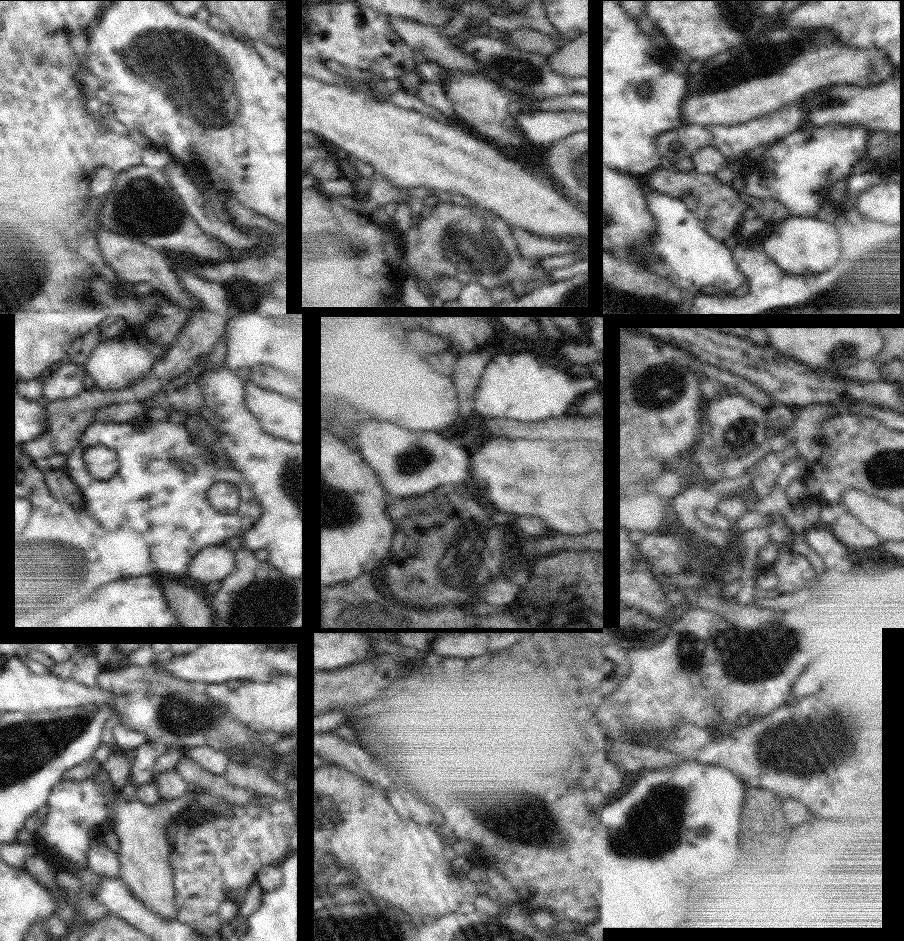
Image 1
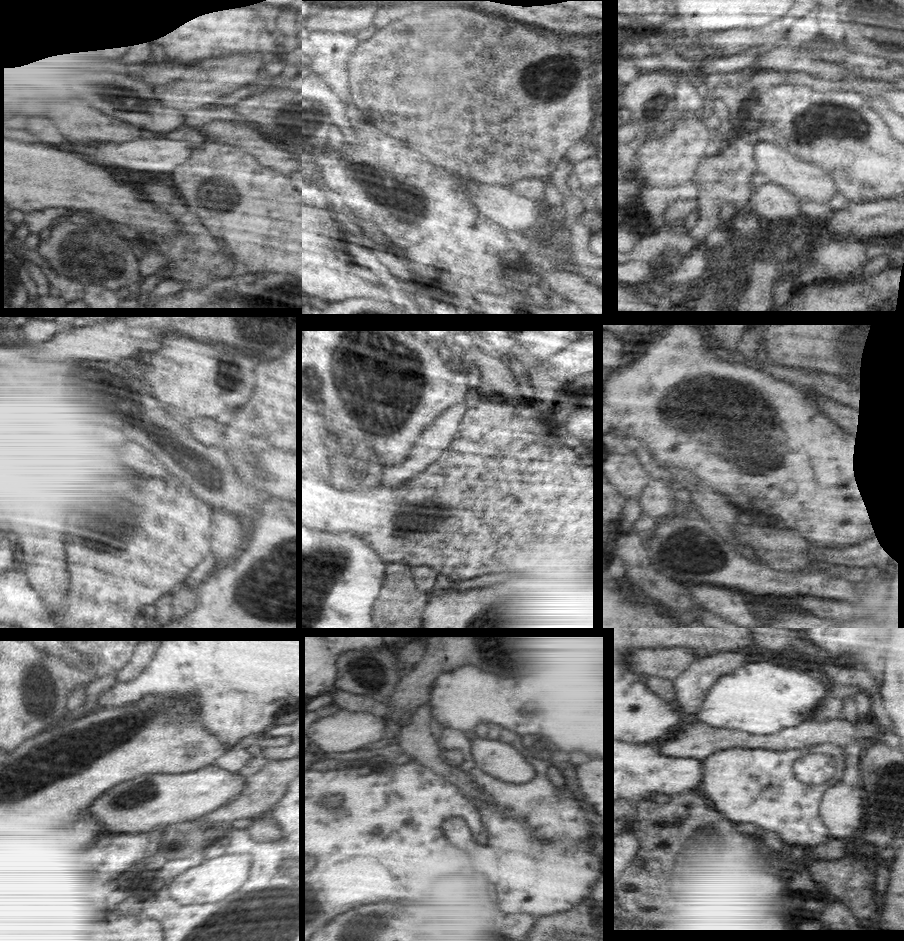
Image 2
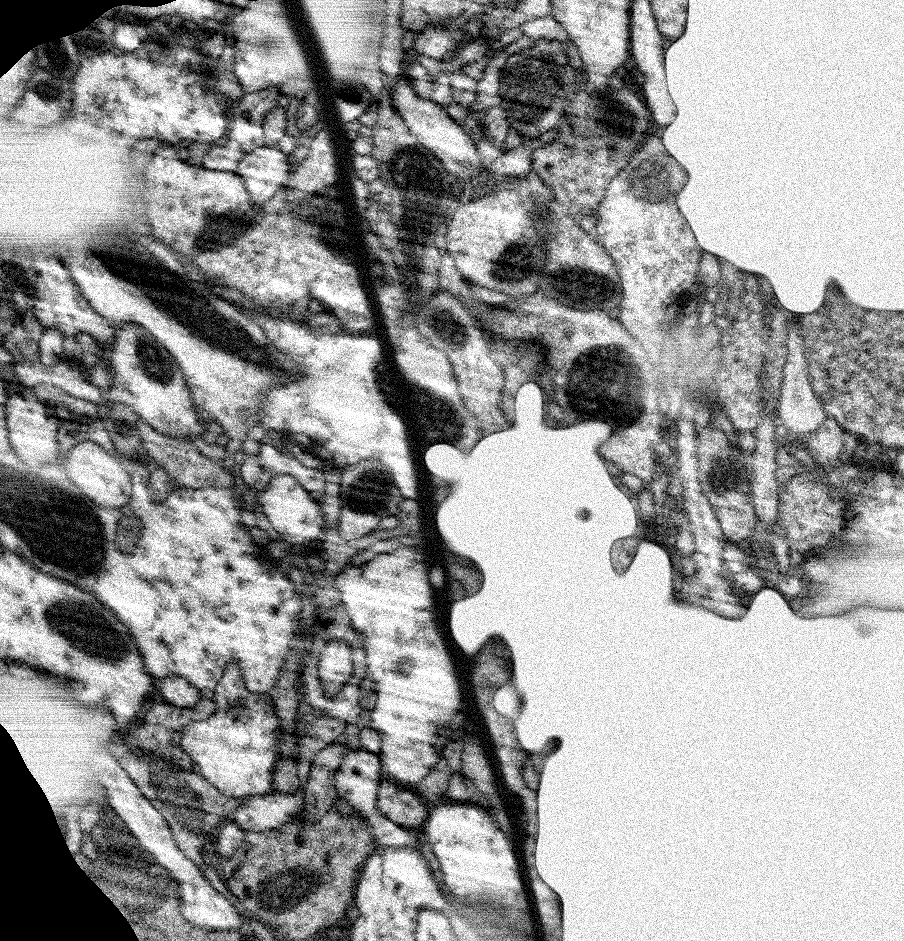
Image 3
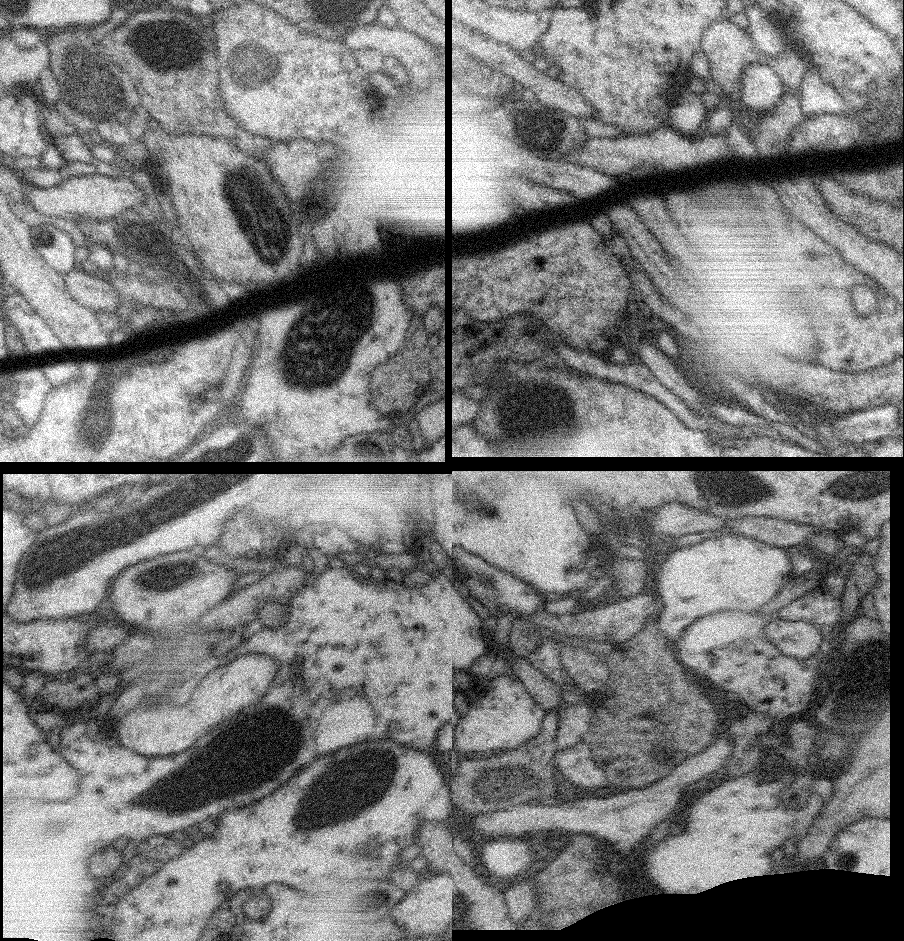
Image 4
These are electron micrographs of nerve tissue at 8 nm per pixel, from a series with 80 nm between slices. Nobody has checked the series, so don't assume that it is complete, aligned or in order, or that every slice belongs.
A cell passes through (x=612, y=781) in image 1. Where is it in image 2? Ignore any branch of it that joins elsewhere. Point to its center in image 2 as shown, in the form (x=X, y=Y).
(x=226, y=532)

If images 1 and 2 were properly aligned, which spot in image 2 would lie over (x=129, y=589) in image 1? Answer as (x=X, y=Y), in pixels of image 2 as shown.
(x=363, y=918)

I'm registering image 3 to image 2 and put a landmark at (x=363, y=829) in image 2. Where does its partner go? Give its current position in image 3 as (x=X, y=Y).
(x=185, y=577)

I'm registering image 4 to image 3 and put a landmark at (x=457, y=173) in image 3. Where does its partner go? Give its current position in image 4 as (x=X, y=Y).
(x=154, y=208)

